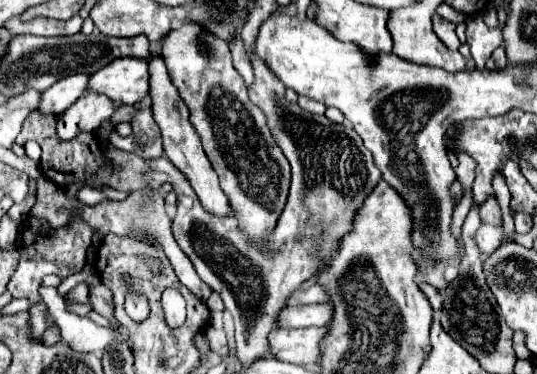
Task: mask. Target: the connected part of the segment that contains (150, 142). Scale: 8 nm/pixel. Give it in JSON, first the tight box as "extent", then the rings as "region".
{"extent":[108,108,162,158],"region":[[[150,108],[136,110],[132,120],[132,134],[128,137],[121,137],[115,131],[112,131],[108,140],[112,146],[134,152],[142,158],[160,158],[162,156],[162,140],[160,140],[160,128],[156,126]]]}

